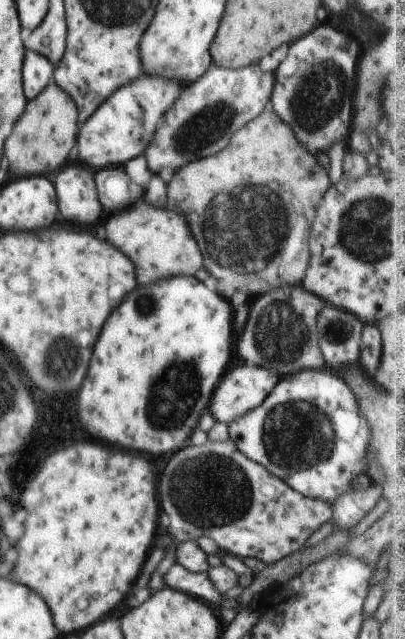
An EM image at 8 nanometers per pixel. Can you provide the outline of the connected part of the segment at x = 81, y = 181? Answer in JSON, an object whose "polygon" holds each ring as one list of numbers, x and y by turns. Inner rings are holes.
{"polygon":[[72,162,55,175,55,191,61,217,71,223,93,223,101,217,103,207,99,201,93,173,82,163]]}

